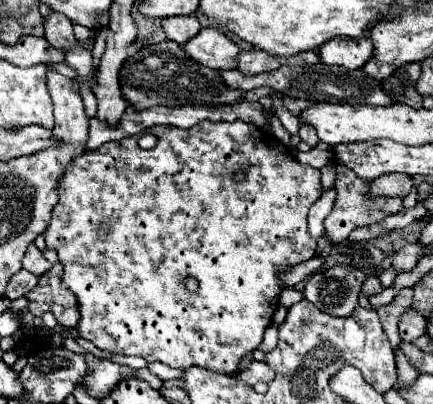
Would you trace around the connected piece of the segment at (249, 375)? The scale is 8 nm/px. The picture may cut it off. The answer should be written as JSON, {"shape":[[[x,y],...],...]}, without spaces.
{"shape":[[[253,361],[245,371],[239,373],[239,377],[241,377],[241,381],[245,381],[249,385],[255,385],[259,381],[269,383],[271,377],[275,379],[275,371],[271,371],[271,367],[267,367],[267,363],[263,363],[263,361]]]}

